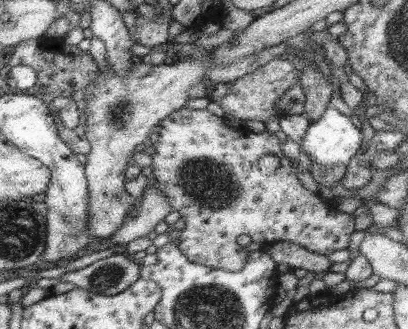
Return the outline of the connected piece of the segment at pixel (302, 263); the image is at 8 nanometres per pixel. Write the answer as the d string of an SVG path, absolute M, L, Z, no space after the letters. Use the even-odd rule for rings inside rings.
M274 243L264 249L276 263L286 263L292 269L304 269L308 273L328 273L334 263L328 261L324 255L316 255L296 243Z

